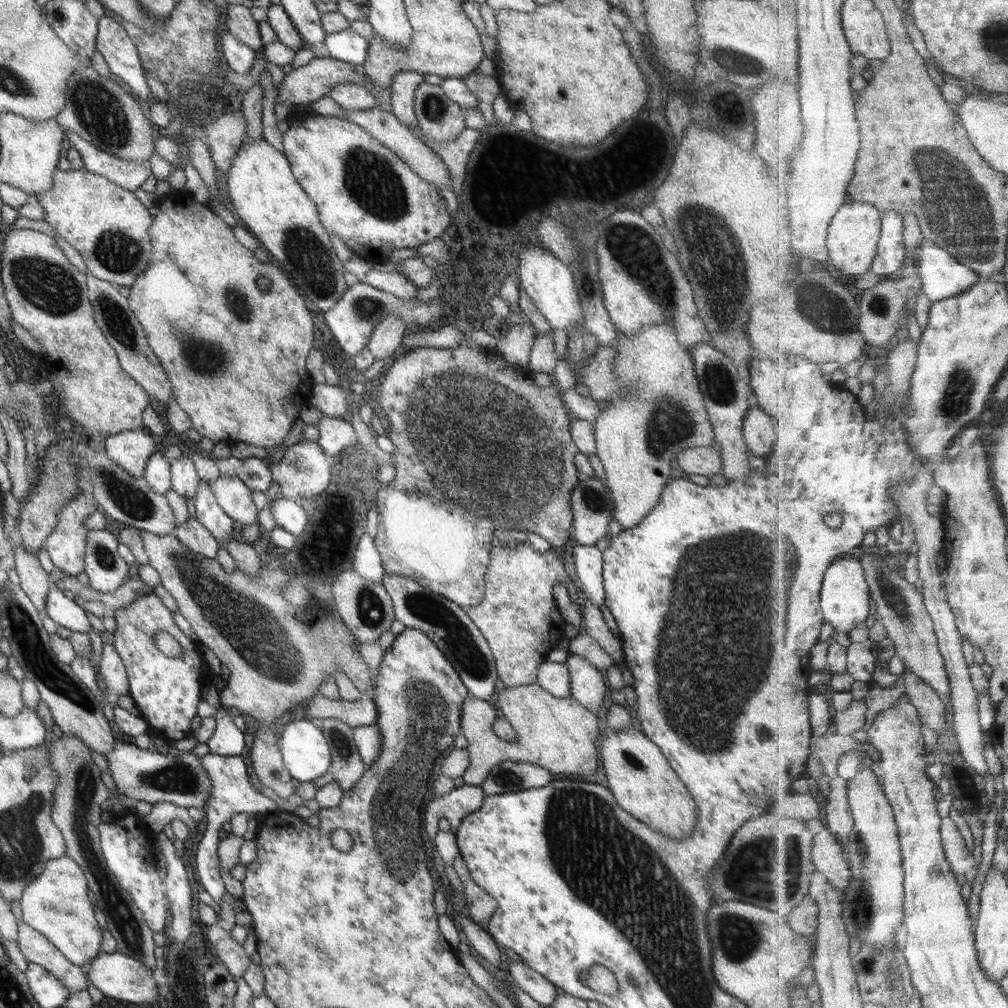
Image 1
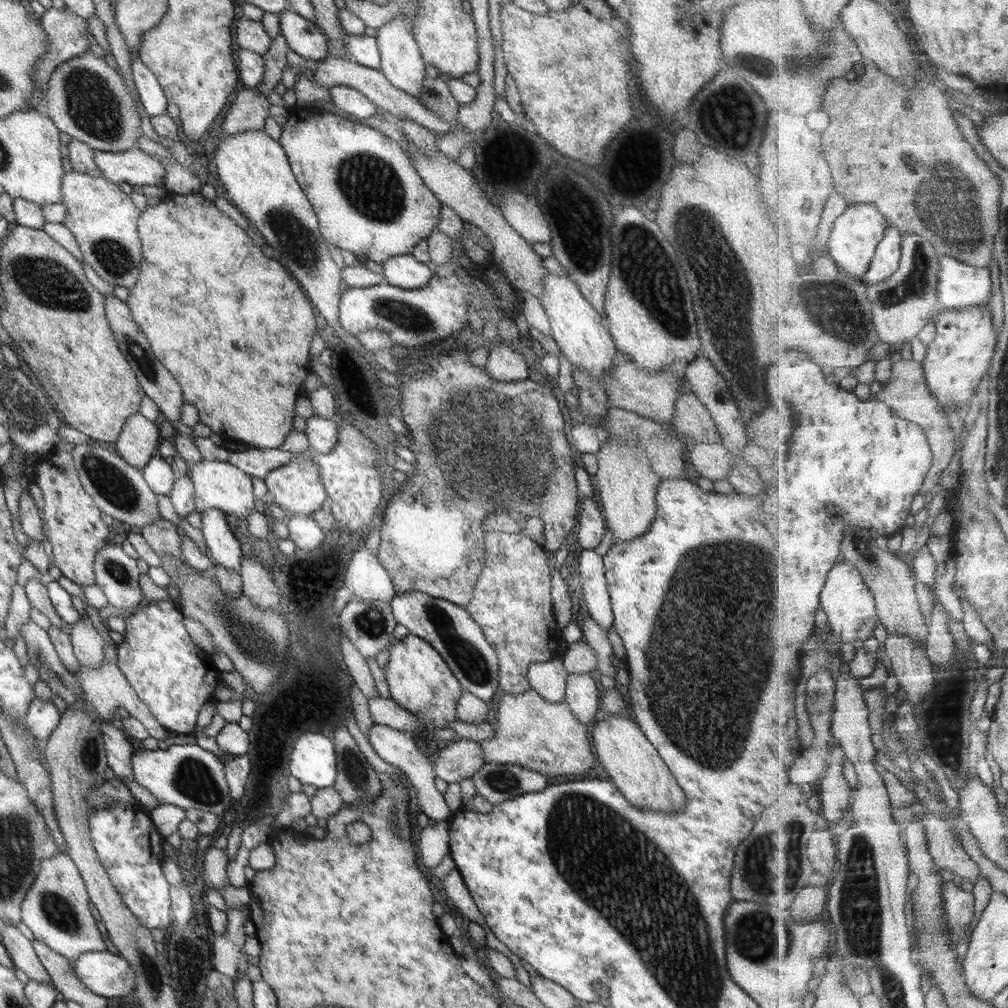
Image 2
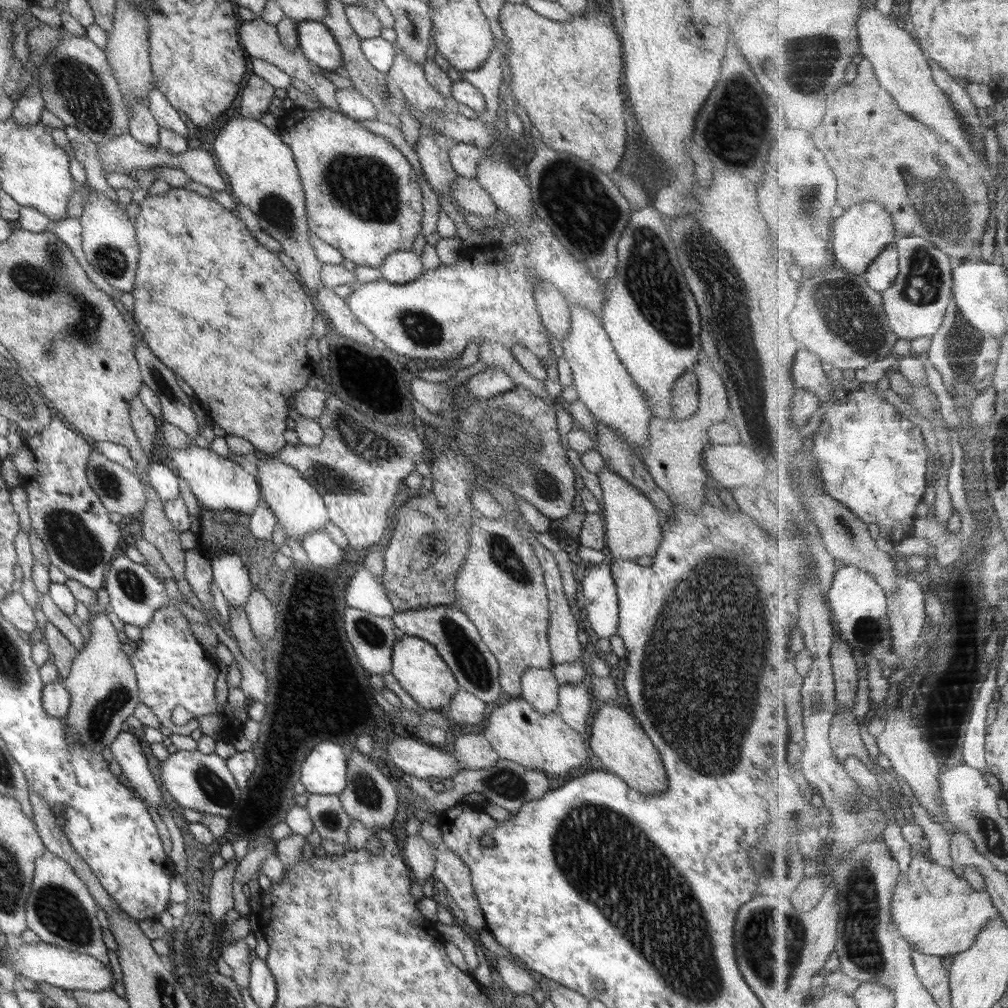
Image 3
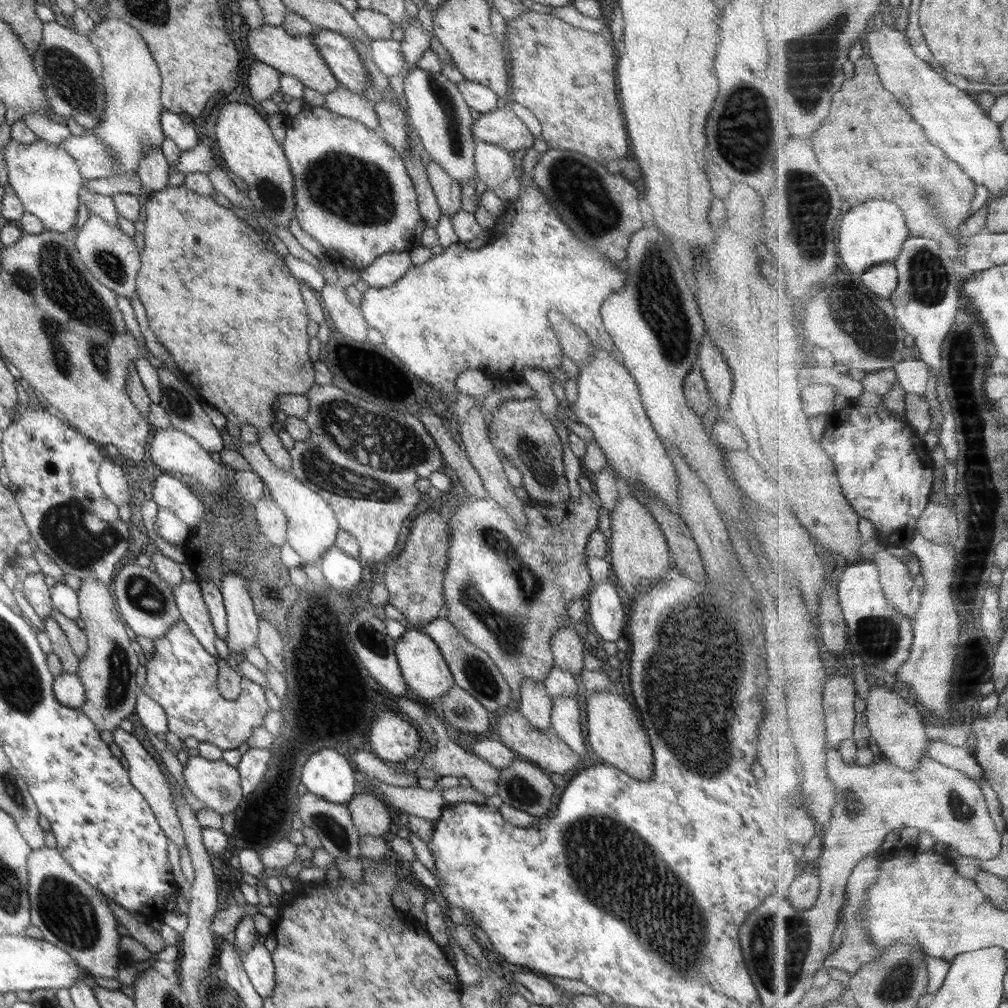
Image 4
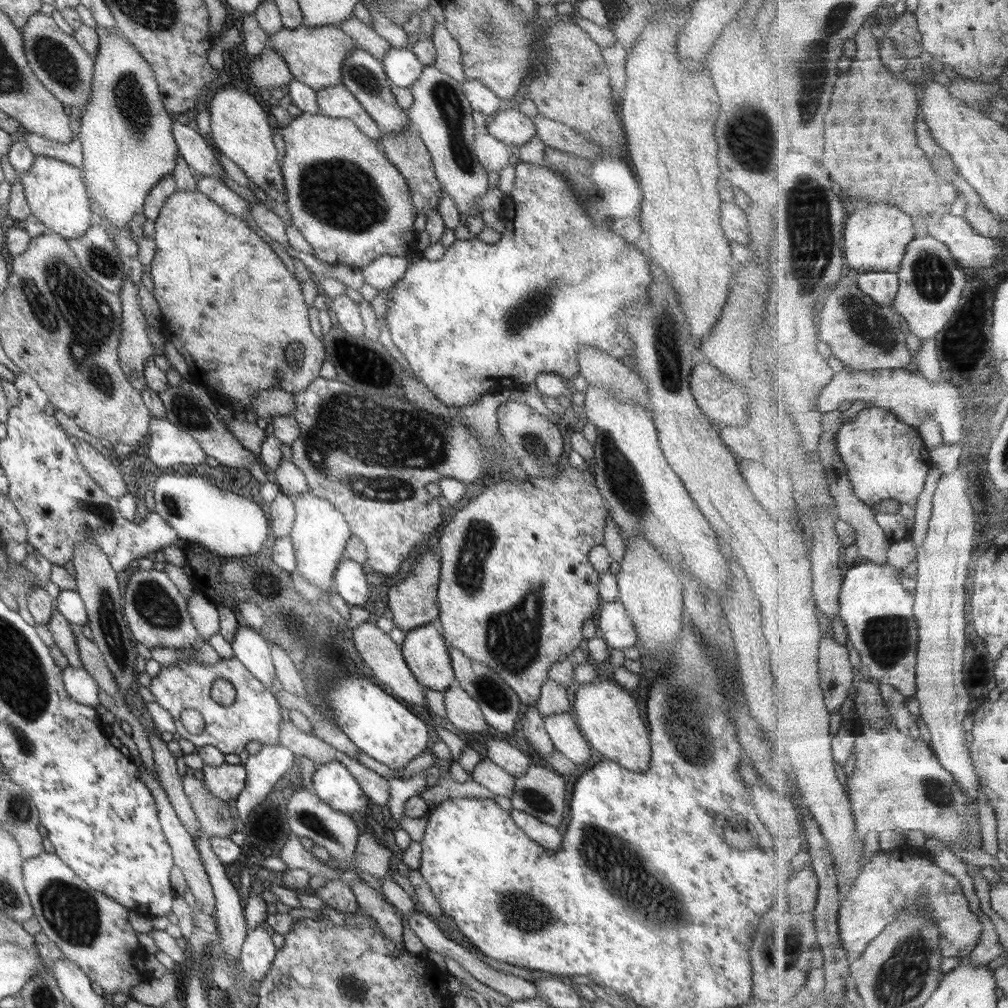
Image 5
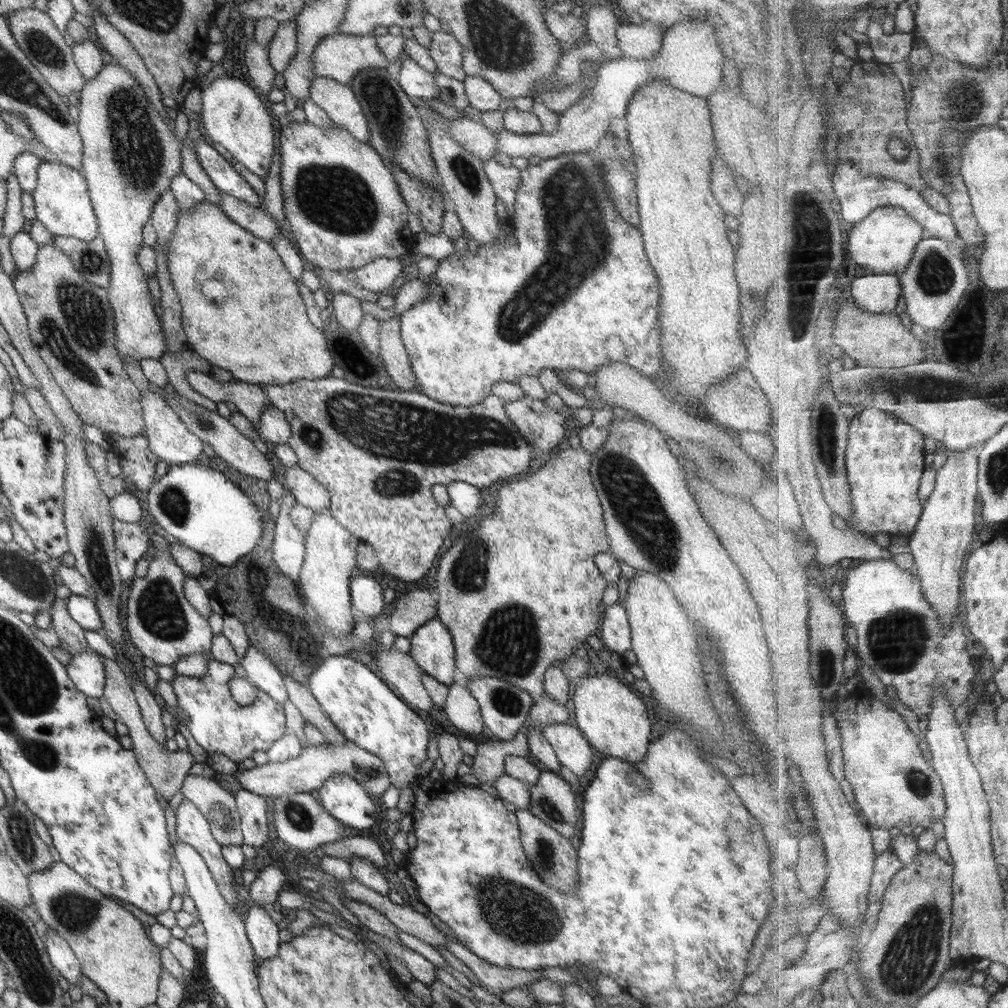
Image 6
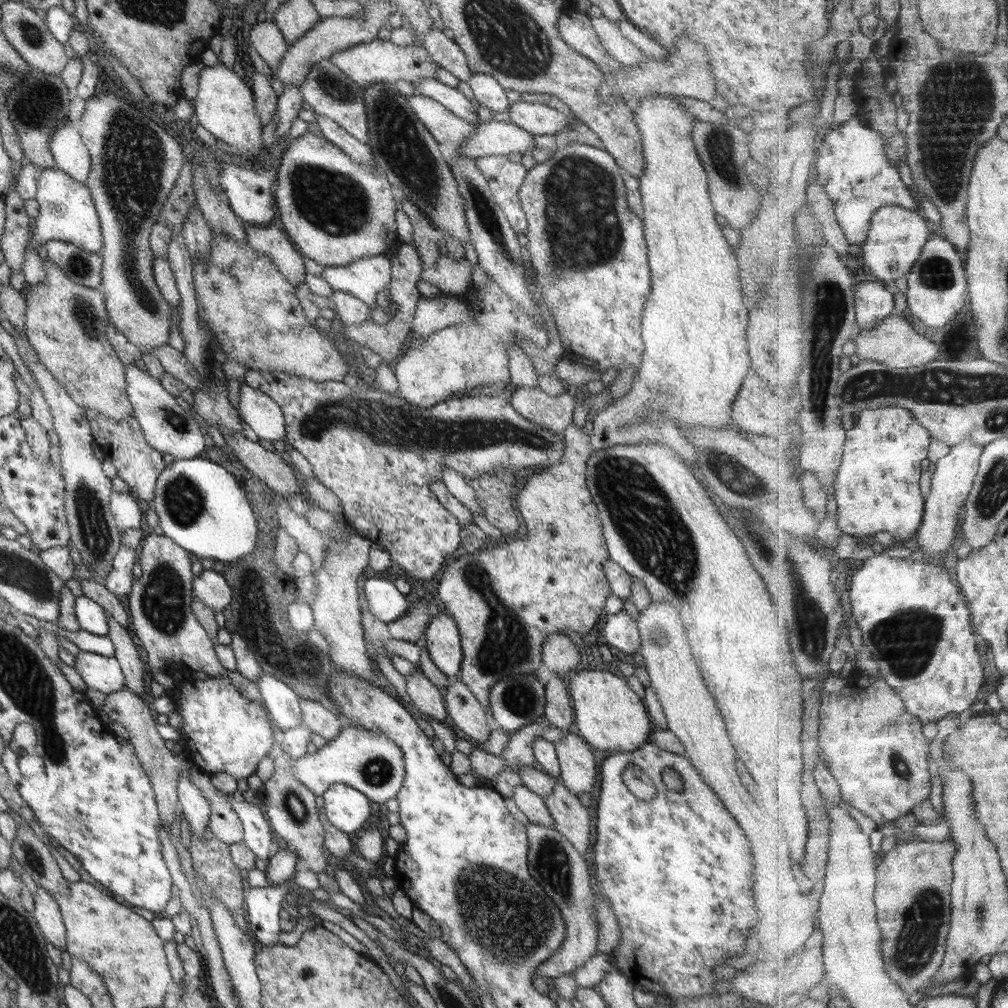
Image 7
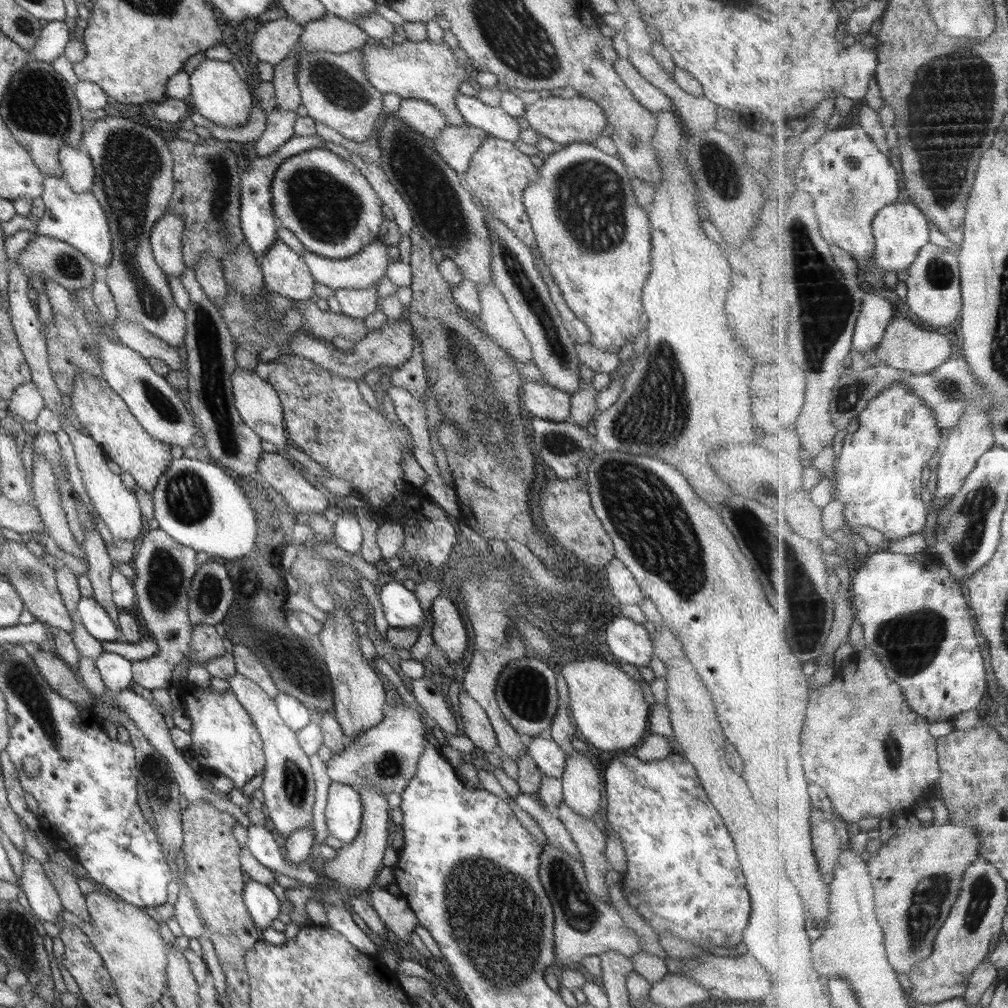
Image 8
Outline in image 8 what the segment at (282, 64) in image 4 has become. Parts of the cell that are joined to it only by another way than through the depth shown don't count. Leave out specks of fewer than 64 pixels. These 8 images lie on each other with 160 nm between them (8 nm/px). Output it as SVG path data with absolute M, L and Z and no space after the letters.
M404 40L401 44L394 44L391 48L366 44L361 48L361 55L363 55L363 71L367 77L367 83L377 92L382 95L395 93L402 99L414 98L428 102L444 114L447 125L465 125L453 104L453 96L458 93L459 82L467 84L470 81L469 75L465 73L465 66L456 62L447 44Z

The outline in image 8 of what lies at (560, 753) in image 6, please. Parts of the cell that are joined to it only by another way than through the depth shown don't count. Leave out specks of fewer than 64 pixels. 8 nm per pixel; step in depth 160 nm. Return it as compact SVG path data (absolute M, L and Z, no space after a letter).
M582 754L567 755L560 779L562 801L578 815L589 819L597 813L601 800L601 782L591 760Z

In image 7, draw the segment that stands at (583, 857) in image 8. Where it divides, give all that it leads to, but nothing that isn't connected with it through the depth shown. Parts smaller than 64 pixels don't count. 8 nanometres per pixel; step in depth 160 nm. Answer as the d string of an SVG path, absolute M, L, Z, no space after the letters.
M555 783L544 798L552 828L562 834L583 857L589 848L589 816L587 809L562 784Z

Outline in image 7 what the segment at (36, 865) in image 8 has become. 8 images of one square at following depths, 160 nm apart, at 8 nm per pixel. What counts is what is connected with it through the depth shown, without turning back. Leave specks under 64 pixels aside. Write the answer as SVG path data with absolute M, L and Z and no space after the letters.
M38 886L36 893L32 895L32 900L34 901L34 907L33 913L30 914L35 919L43 938L49 944L53 944L57 950L65 950L64 924L51 893Z

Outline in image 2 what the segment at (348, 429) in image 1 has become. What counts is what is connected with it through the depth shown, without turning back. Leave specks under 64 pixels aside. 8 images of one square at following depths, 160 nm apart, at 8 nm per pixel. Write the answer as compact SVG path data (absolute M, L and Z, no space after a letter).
M313 414L306 418L304 433L309 441L310 451L329 454L338 441L338 424L335 418L326 419Z

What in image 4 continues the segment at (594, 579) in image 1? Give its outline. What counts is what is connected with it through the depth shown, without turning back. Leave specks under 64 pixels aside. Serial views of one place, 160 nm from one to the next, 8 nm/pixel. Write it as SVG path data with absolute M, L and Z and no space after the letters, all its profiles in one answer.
M609 579L592 586L587 598L586 613L590 631L595 631L599 640L615 642L624 637L625 612L621 600Z

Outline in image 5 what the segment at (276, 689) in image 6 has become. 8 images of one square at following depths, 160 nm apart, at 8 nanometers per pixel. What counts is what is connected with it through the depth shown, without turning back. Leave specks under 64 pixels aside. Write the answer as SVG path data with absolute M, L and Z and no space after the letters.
M239 623L235 628L233 642L230 644L232 656L235 656L259 682L271 689L275 674L268 642L255 630Z

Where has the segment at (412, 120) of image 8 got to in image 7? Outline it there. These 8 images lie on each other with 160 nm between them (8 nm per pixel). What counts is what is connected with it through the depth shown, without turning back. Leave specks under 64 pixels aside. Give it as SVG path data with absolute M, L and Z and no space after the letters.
M412 92L406 101L437 144L452 142L459 145L478 128L479 123L470 123L451 114L444 106L426 96Z

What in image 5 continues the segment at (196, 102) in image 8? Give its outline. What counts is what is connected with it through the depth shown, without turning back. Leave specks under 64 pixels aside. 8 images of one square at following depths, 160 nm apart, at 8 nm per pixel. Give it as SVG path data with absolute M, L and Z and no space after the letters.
M228 88L211 100L209 142L213 149L225 155L235 166L240 168L247 180L255 184L266 198L282 202L285 199L283 177L280 161L271 140L271 126L267 122L265 110L257 104L257 100L241 90Z

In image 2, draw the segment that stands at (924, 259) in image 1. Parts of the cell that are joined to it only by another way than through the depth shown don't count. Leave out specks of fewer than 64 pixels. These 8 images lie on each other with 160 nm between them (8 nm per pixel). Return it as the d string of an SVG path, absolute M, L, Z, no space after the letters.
M939 254L940 303L947 309L989 305L995 294L988 267L971 266L958 258Z

